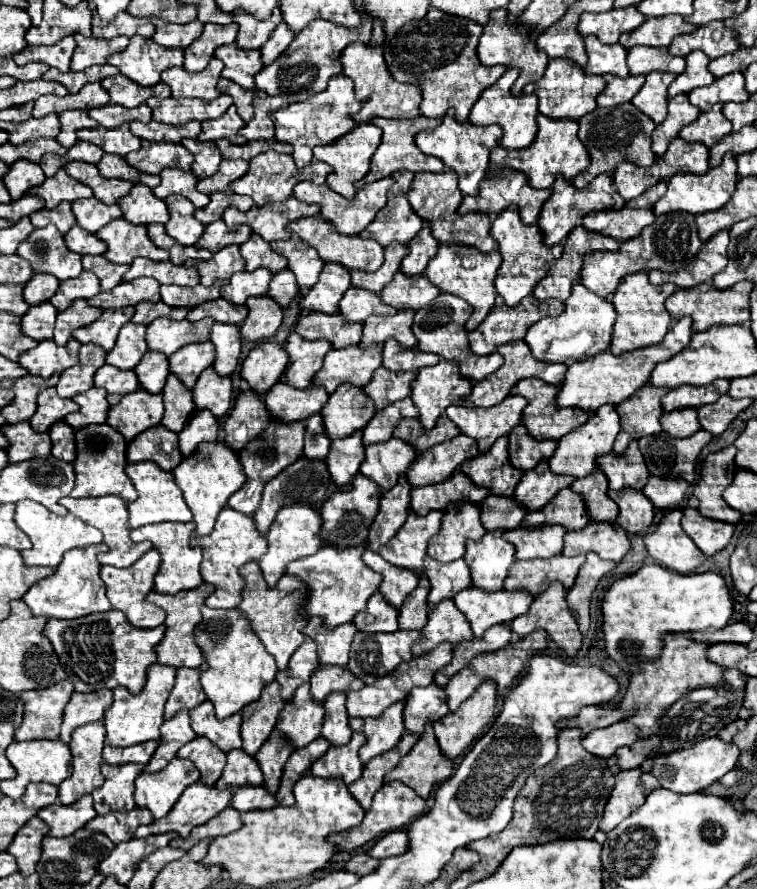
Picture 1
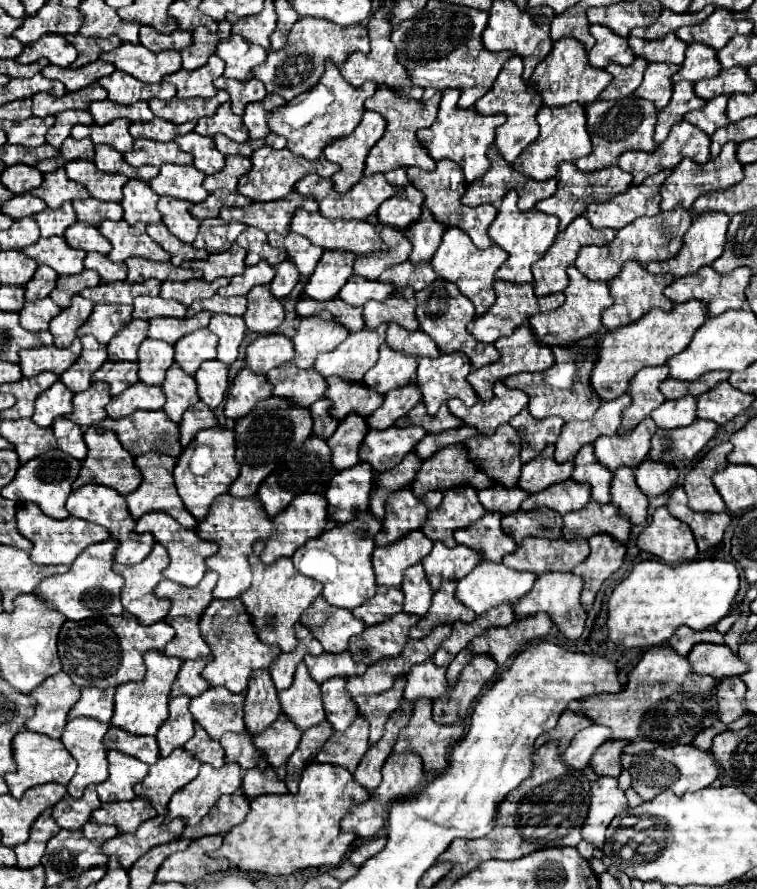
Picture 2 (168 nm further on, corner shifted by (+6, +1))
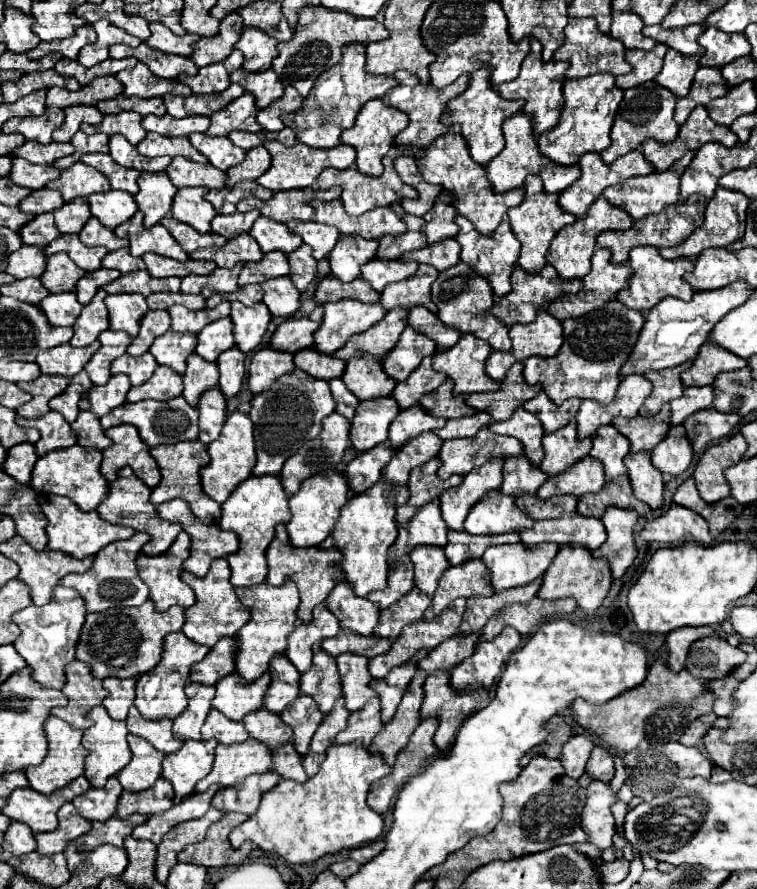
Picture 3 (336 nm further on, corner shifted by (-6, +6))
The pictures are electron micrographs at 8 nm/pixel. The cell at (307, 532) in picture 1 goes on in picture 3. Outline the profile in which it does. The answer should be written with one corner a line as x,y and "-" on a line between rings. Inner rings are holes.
324,470
300,484
300,490
290,496
292,520
286,524
294,546
318,546
334,528
342,506
348,500
348,480
336,470

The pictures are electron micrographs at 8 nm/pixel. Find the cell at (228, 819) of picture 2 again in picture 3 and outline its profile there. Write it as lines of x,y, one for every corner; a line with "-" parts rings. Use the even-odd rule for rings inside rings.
268,770
264,774
252,774
244,778
244,782
236,786
228,786
218,790
218,794
212,800
214,808
220,808
224,812
242,812
252,816
262,800
262,794
270,788
274,788
282,780
280,774
274,770

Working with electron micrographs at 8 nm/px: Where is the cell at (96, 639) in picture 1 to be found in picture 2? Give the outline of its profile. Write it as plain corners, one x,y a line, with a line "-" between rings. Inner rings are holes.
130,613
104,615
84,621
64,621
58,635
58,655
62,661
62,671
76,683
76,687
118,687
130,681
144,679
144,653
162,651
172,639
174,629
158,621
154,625
142,627

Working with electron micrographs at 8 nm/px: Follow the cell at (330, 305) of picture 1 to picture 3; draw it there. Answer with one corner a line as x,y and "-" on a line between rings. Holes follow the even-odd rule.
340,236
334,250
328,256
332,274
342,282
352,282
360,276
360,268
376,256
376,250
378,240

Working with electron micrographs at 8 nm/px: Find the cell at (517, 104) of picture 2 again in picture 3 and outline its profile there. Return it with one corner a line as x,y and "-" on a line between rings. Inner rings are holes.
530,38
530,54
522,62
520,76
512,82
504,82
504,84
498,86
498,92
502,94
502,98
508,98
508,100
522,98
522,100
526,100
524,112
534,116
534,132
536,134
550,130
560,120
560,102
564,102
562,88
564,88
564,82
566,82
564,74
568,70
568,62
554,62
554,60
544,62
540,52
542,52
540,42
536,42
536,38

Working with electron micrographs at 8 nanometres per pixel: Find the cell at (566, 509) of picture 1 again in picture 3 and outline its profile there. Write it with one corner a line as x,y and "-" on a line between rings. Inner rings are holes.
584,456
576,466
570,466
564,470
564,474
558,474
556,478
548,478
540,490
540,498
550,498
556,494
588,494
588,492
598,492
606,484
604,476
604,466
596,462
592,456

